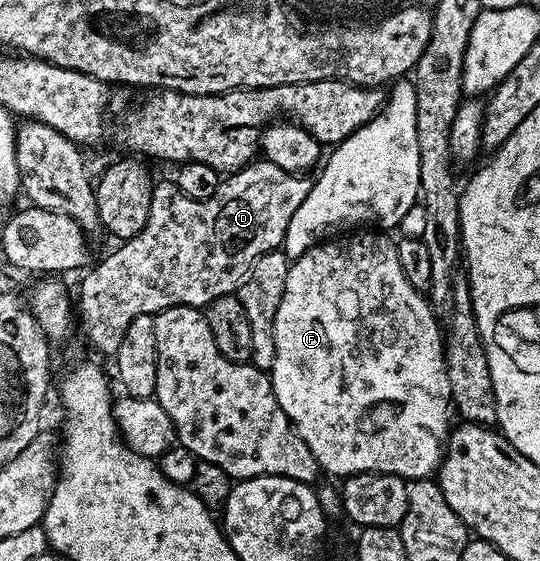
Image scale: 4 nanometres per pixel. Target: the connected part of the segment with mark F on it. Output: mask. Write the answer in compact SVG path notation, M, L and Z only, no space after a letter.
M380 231L353 233L356 233L353 237L344 237L341 241L325 239L289 264L286 291L282 295L282 303L278 303L278 315L274 319L274 363L270 370L272 390L282 411L286 411L286 415L292 420L296 434L304 440L306 447L310 447L314 459L325 474L333 473L337 479L349 477L351 473L389 473L405 479L431 478L446 456L446 442L450 432L448 409L450 413L453 408L444 362L442 325L432 312L427 296L419 293L410 283L410 279L402 275L396 241Z

